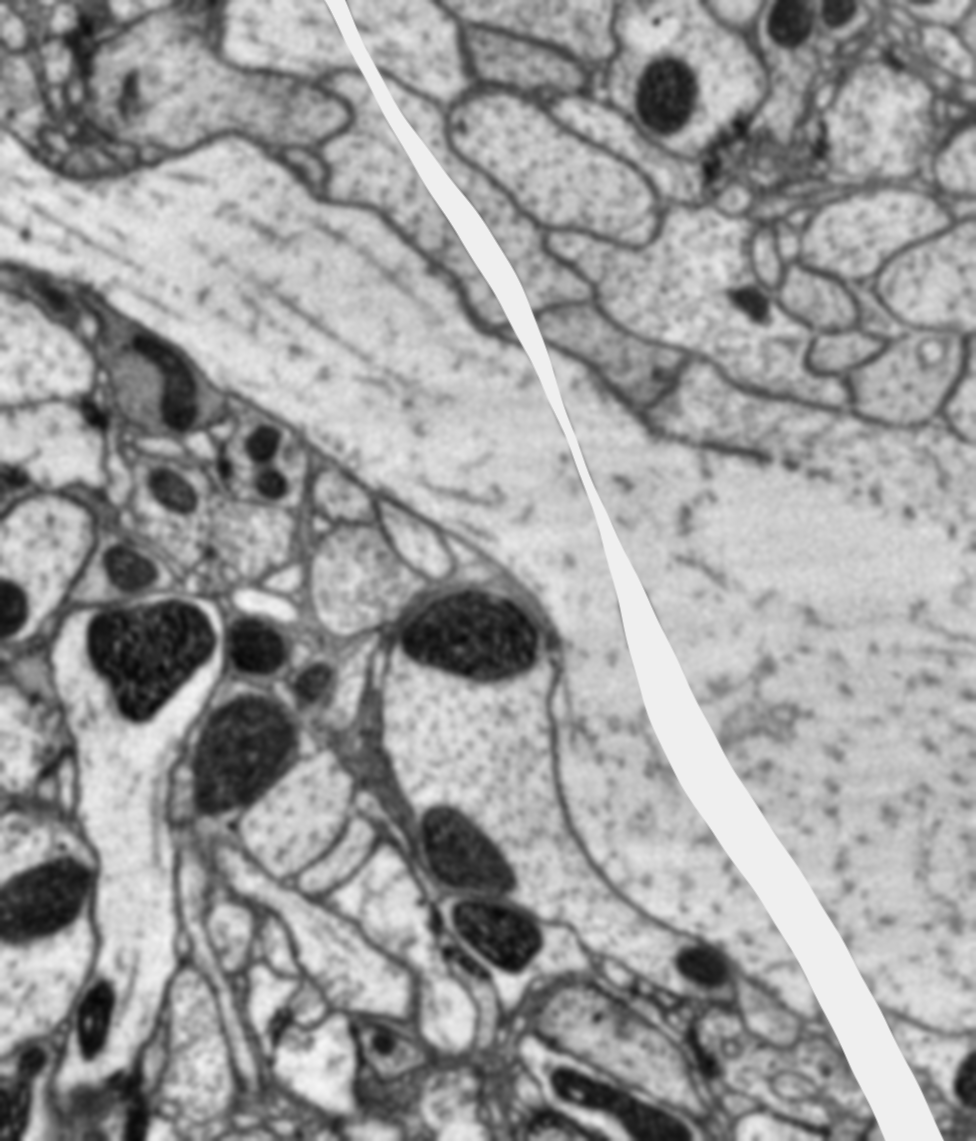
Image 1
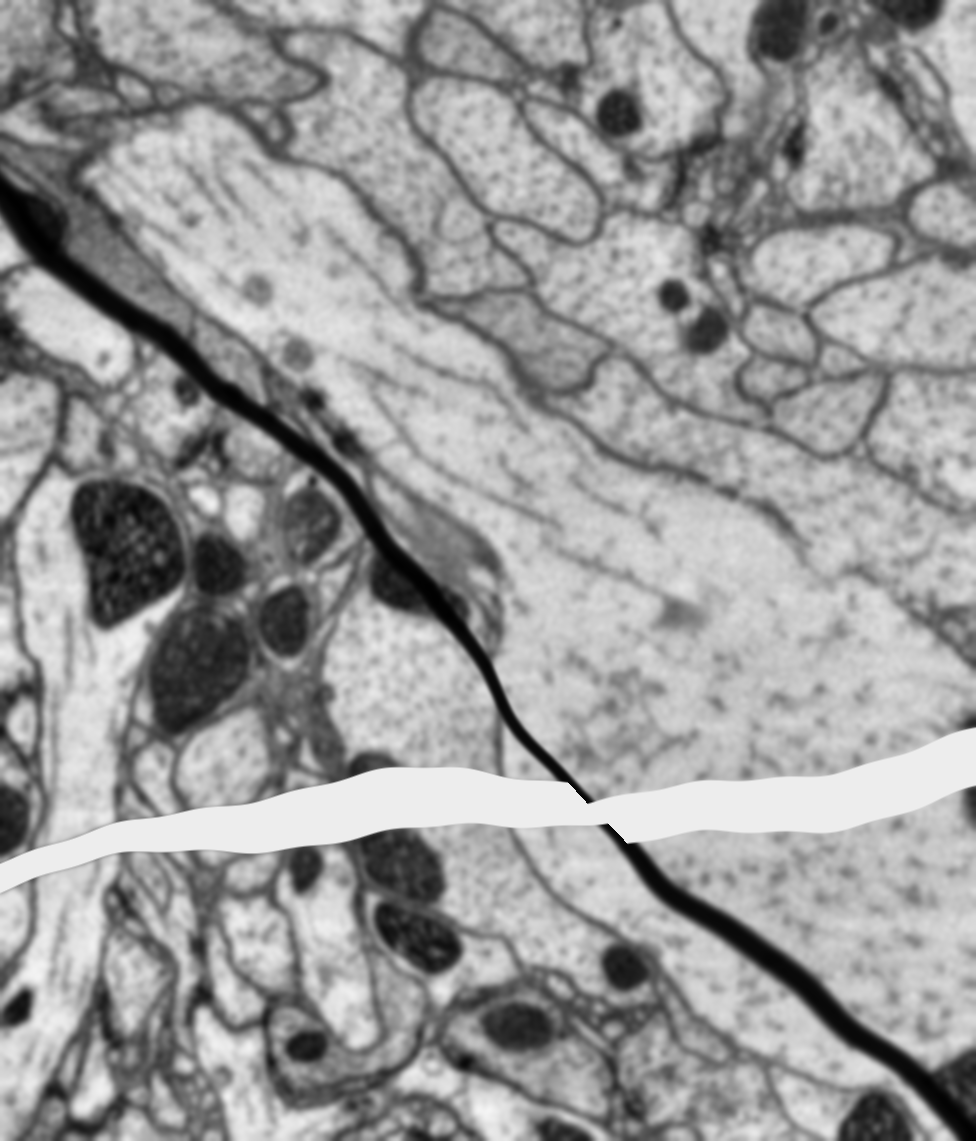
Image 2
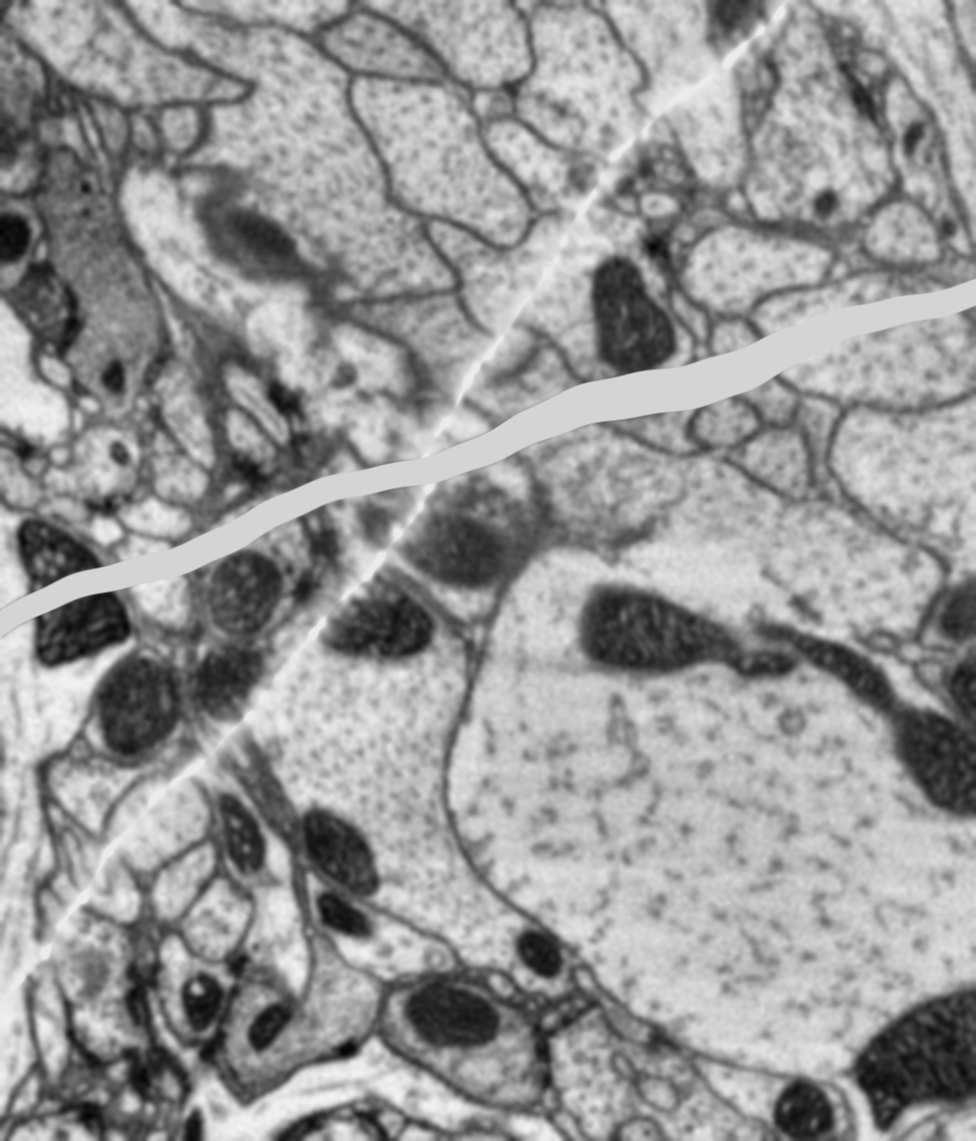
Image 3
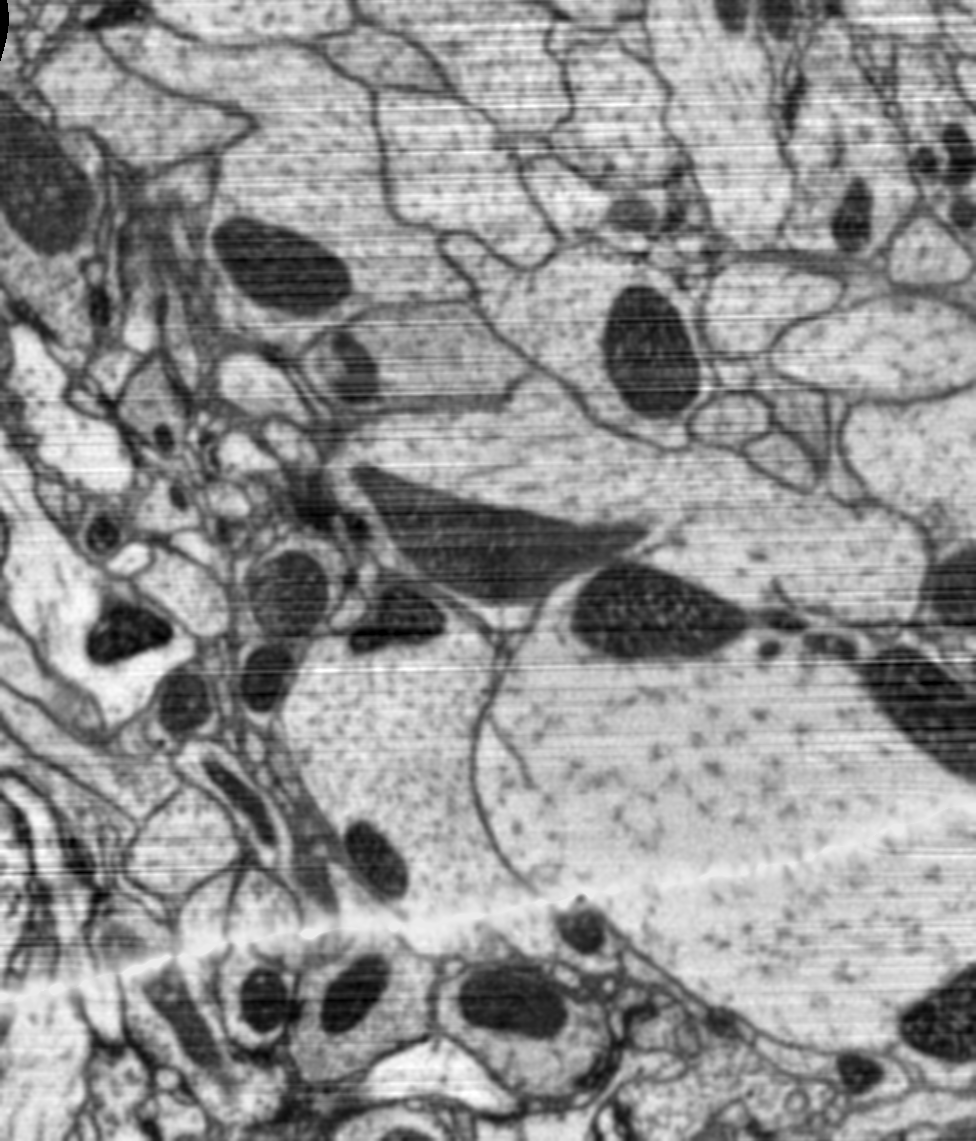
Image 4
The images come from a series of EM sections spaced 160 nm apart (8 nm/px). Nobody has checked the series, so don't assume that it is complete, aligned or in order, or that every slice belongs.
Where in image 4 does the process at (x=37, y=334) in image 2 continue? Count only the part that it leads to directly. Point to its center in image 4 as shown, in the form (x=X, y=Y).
(x=92, y=454)

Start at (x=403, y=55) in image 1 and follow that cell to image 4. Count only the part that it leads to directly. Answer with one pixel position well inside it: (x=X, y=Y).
(x=220, y=5)

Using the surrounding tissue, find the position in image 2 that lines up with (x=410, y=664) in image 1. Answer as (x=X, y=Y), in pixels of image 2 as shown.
(x=373, y=599)

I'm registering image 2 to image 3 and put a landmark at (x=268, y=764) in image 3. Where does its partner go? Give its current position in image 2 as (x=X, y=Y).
(x=318, y=718)

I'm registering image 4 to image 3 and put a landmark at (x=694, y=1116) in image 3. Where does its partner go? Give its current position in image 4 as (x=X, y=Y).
(x=765, y=1103)

